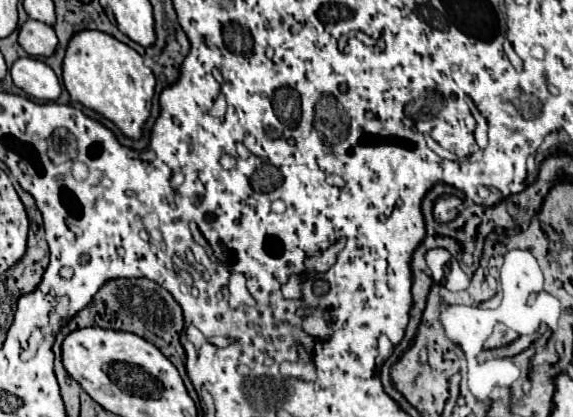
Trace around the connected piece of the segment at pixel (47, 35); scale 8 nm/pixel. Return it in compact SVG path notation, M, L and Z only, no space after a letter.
M29 18L19 28L19 46L31 56L51 56L57 48L57 36L49 24Z

